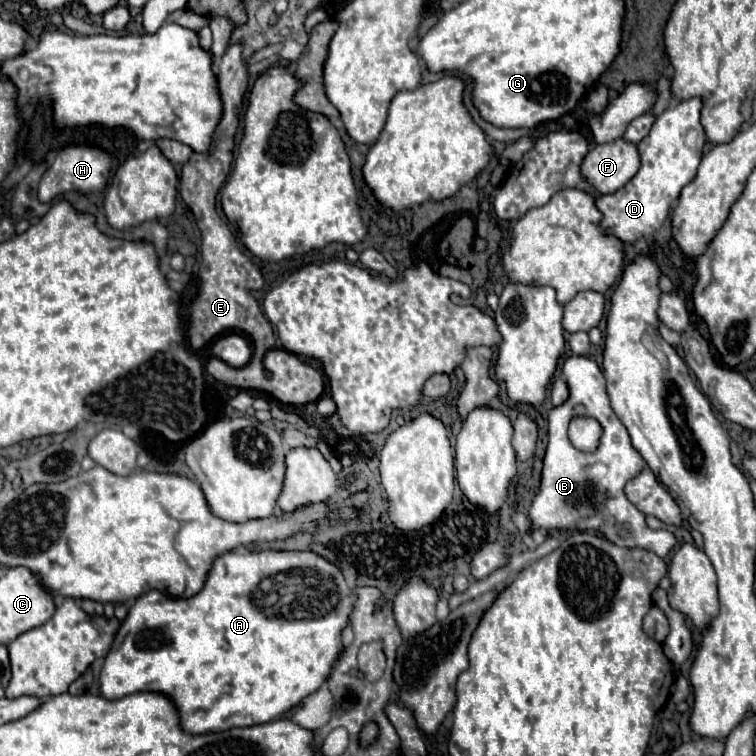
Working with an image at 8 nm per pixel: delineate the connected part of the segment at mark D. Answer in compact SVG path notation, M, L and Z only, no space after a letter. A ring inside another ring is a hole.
M694 97L668 107L656 117L648 137L636 145L640 155L638 173L616 193L596 199L596 207L602 213L600 229L604 235L612 235L626 245L636 243L640 237L662 227L672 205L678 201L682 187L694 179L702 159L706 135L700 125L700 109L702 101Z

